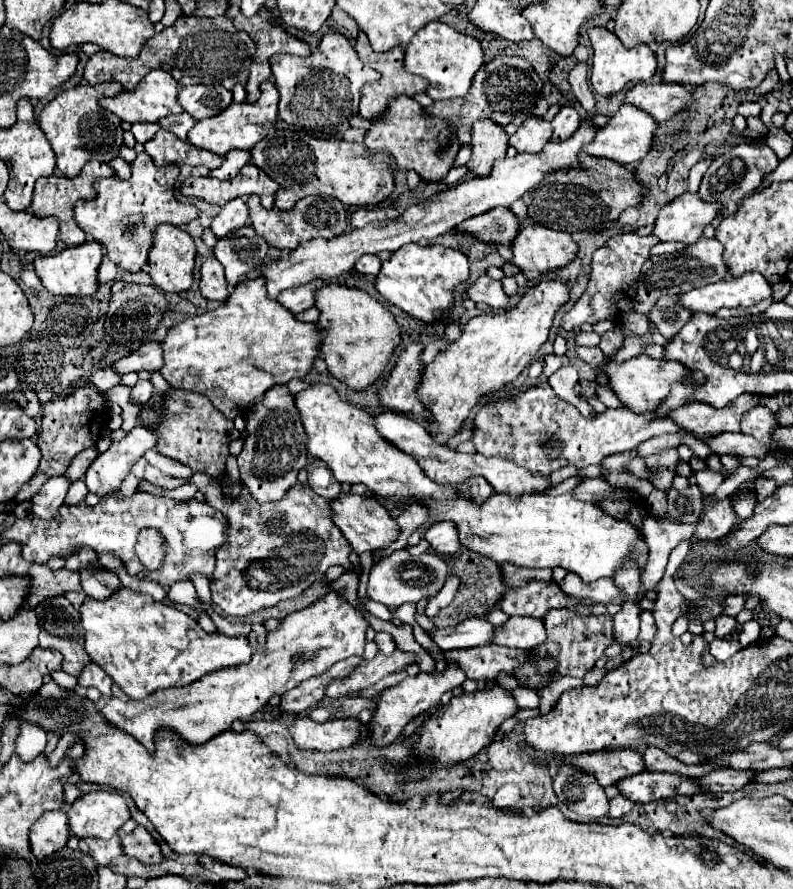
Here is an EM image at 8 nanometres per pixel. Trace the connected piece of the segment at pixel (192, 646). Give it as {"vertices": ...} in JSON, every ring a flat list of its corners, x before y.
{"vertices":[[121,587,113,597,105,599,105,601,95,601,95,599,87,597,87,601,81,607,81,621,85,627,87,655,131,699,145,699,147,695,151,695,153,691,163,689,163,687,189,685,207,673,247,663,253,655,249,639,245,635,227,637,221,633,207,633,187,613,183,613,171,605,165,605,161,601,153,601,149,595,133,593,131,589,125,589,125,587]]}

